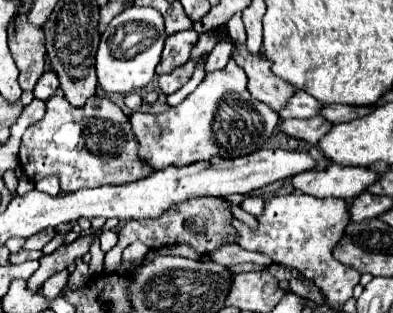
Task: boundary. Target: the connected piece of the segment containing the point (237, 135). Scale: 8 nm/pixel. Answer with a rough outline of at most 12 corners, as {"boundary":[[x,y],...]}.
{"boundary":[[230,58],[176,108],[134,112],[152,170],[260,150],[278,112]]}

